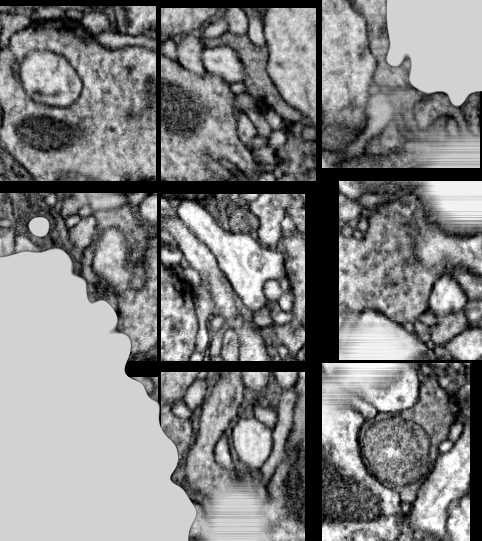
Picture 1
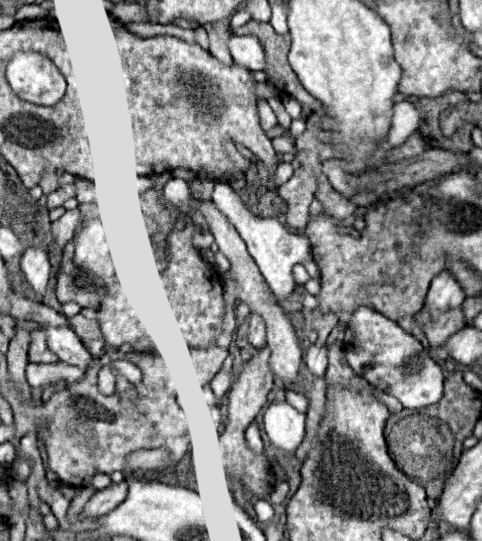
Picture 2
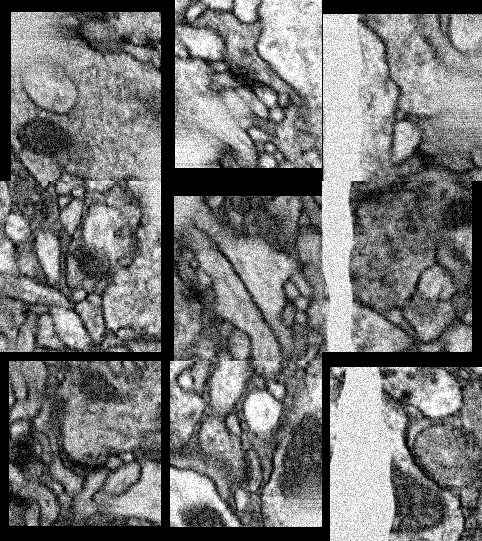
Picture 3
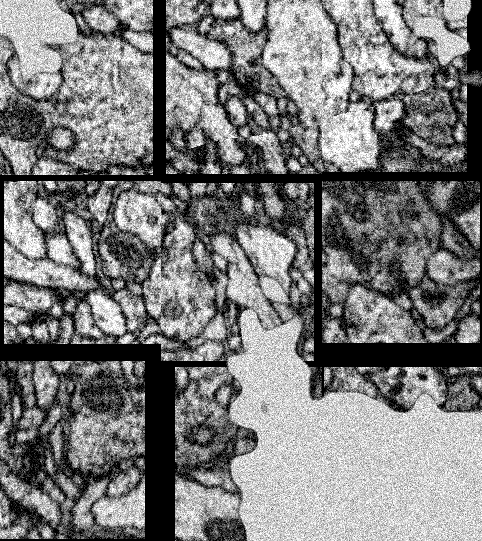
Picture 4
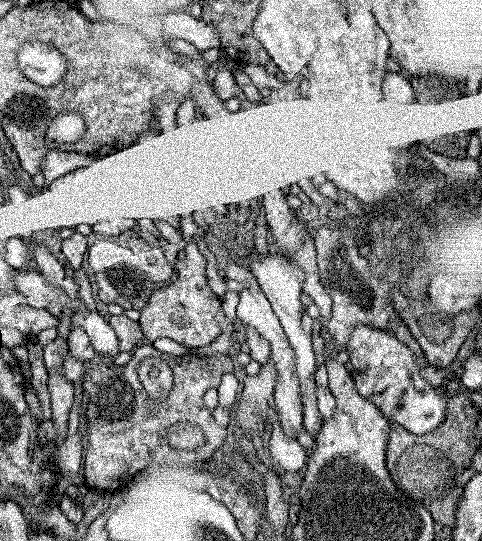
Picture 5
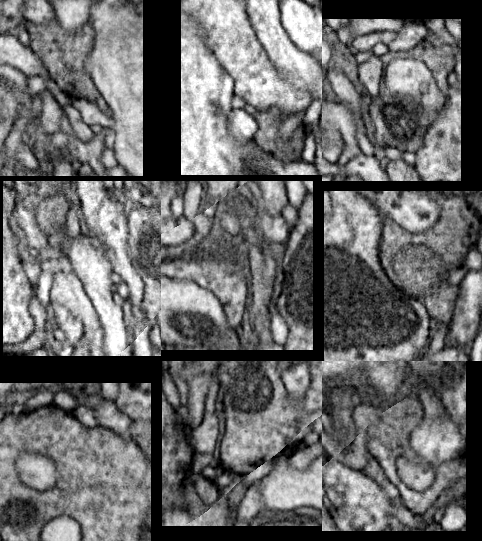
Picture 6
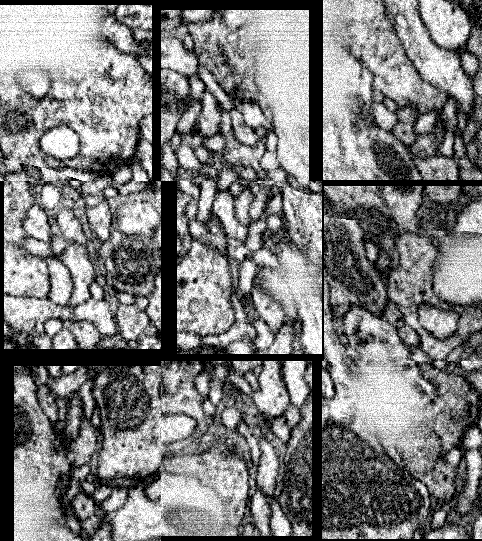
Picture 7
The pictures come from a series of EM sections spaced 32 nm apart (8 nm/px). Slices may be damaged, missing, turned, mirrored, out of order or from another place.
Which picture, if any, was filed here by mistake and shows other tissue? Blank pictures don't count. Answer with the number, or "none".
none

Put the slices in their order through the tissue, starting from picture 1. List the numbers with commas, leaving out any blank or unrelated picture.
1, 2, 3, 4, 5, 6, 7

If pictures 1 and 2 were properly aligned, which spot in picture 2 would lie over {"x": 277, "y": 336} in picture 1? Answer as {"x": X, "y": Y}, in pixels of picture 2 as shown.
{"x": 306, "y": 320}

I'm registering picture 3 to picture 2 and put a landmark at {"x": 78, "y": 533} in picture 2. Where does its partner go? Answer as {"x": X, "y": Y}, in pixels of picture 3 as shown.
{"x": 93, "y": 514}

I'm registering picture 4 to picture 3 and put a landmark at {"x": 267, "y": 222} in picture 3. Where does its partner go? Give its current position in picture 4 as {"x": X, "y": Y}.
{"x": 276, "y": 206}

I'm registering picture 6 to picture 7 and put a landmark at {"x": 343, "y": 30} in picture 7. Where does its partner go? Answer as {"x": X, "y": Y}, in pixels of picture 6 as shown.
{"x": 204, "y": 36}

